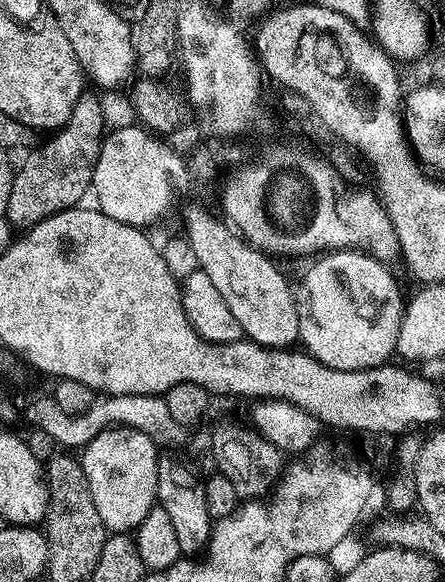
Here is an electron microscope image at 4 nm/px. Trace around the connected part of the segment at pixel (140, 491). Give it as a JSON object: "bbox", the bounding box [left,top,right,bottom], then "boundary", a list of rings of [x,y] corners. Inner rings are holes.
{"bbox":[81,427,159,532],"boundary":[[[109,427],[81,448],[81,465],[107,532],[133,532],[156,506],[159,458],[159,444],[131,427]]]}

